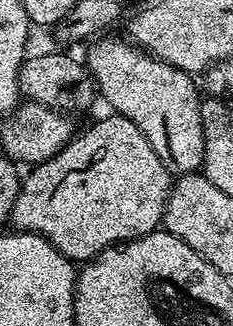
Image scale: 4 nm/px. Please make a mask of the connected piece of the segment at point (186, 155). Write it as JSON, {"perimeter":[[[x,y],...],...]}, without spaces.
{"perimeter":[[[102,39],[90,44],[91,52],[85,58],[85,66],[95,80],[101,99],[111,106],[114,114],[125,116],[141,129],[168,171],[176,176],[198,172],[203,165],[205,133],[201,91],[199,87],[195,88],[191,80],[194,78],[188,72],[144,53],[134,42],[110,43]]]}

